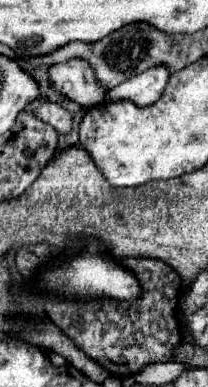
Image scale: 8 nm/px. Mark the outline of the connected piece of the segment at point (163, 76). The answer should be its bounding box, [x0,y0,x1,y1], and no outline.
[107,68,169,106]

